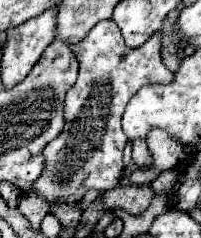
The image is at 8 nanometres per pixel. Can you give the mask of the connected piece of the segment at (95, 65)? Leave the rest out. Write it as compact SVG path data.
M99 21L85 39L73 47L79 61L77 83L67 91L63 101L65 127L63 133L45 149L45 167L27 195L43 197L49 207L59 203L75 205L91 189L107 191L119 185L123 173L123 147L127 137L121 129L121 115L129 99L145 83L169 83L171 71L161 59L161 33L155 33L147 43L129 49L123 43L115 21Z

